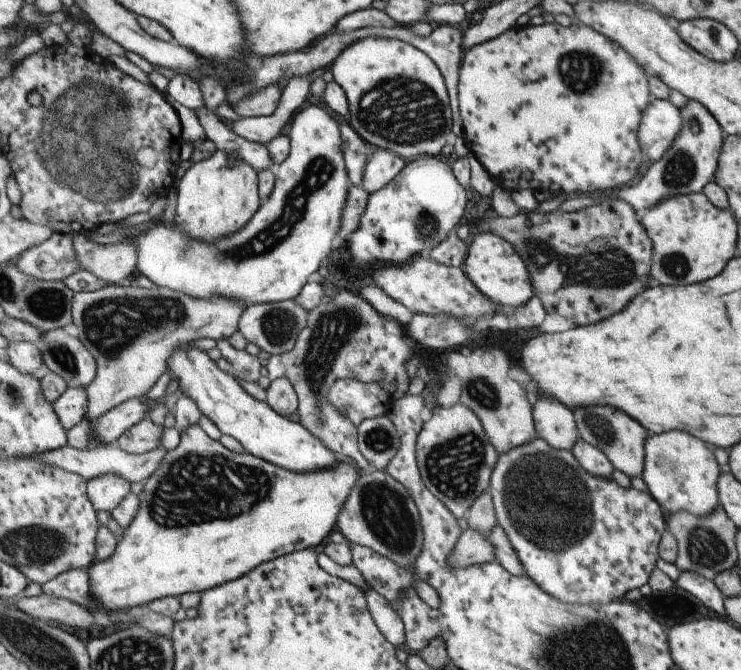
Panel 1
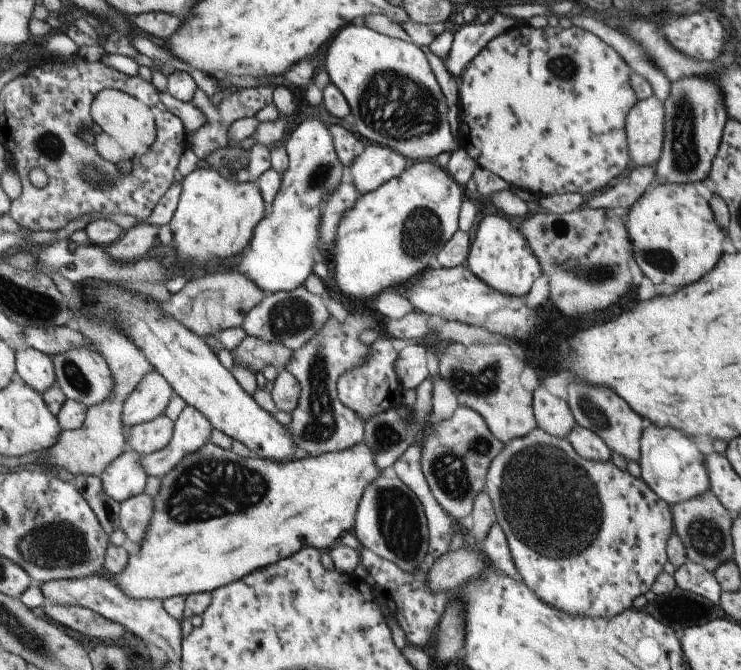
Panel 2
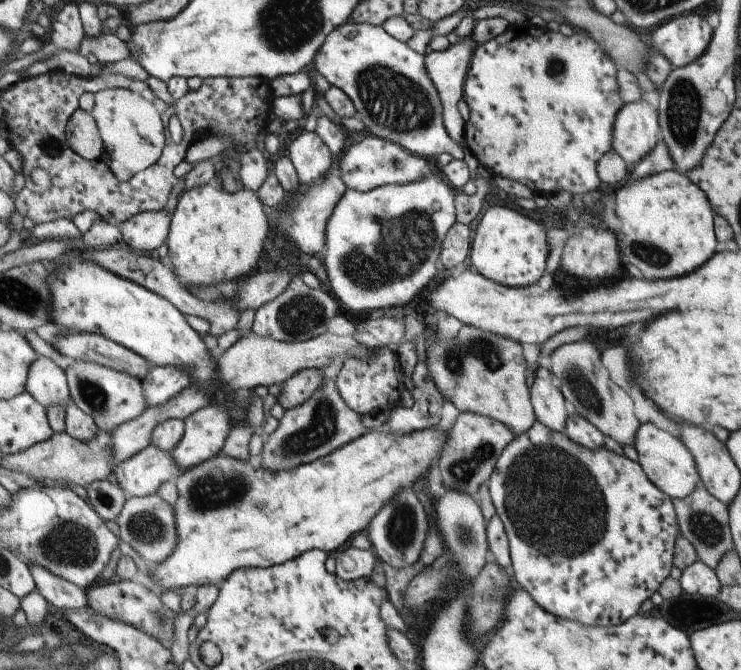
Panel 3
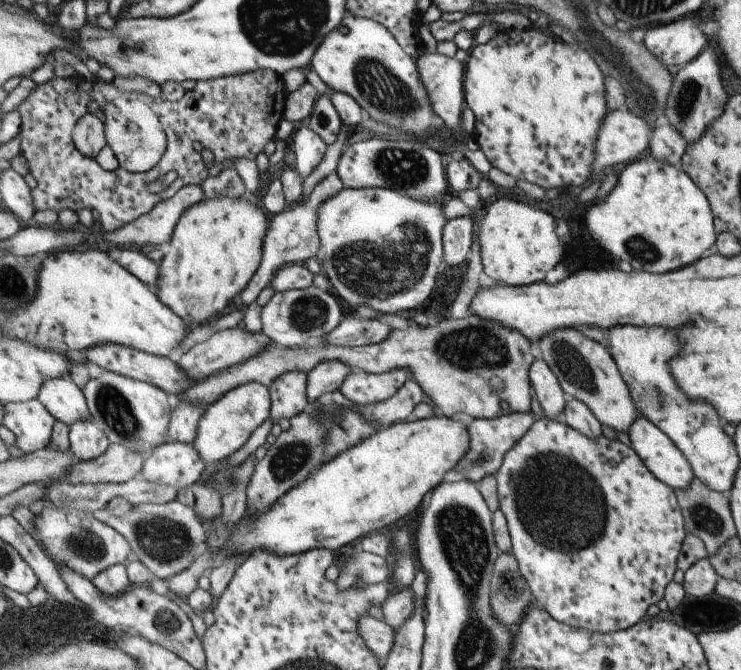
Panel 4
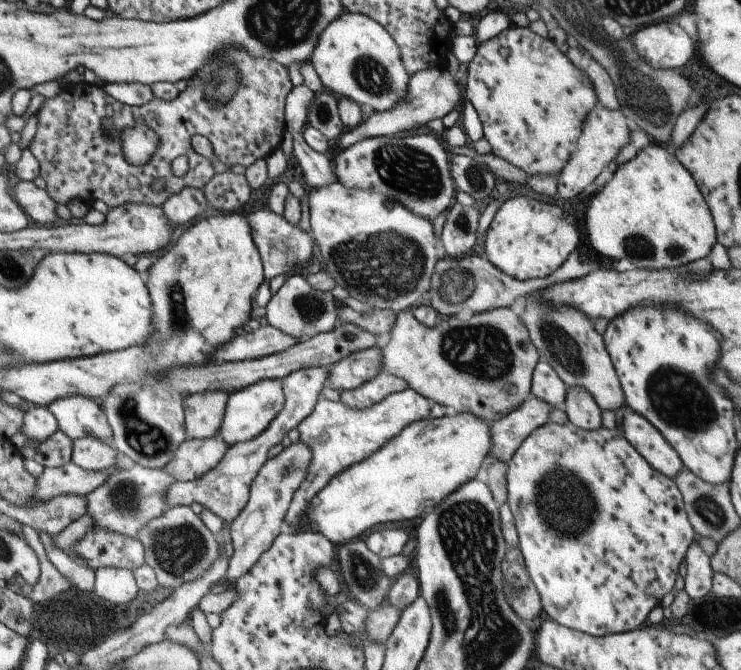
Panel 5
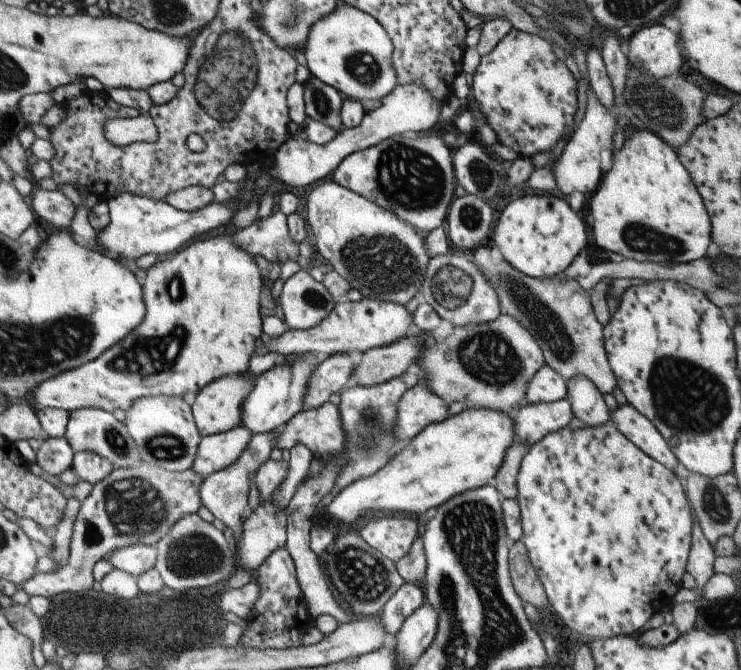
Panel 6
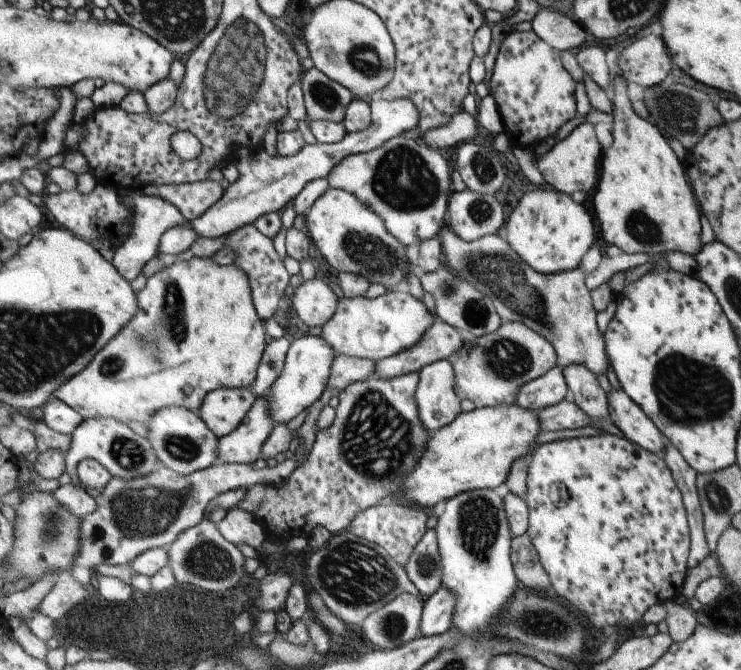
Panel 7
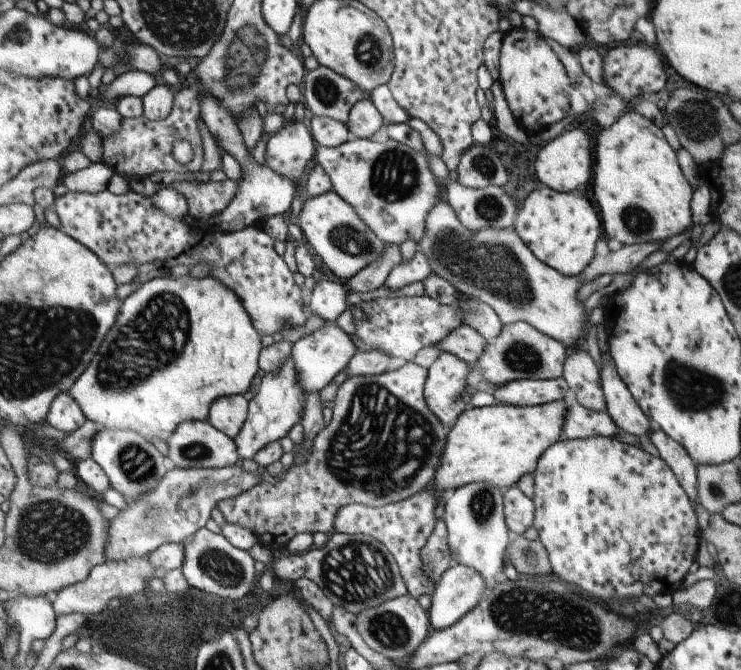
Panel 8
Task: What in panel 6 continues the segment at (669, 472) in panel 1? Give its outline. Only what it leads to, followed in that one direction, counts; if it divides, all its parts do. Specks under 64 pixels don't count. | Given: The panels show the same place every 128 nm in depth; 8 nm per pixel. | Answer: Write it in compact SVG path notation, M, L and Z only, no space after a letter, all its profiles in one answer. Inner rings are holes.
M627 403L621 404L611 416L611 420L616 423L621 434L625 435L643 454L659 462L661 466L667 467L667 470L675 472L680 468L677 456L670 450L661 432L633 406Z

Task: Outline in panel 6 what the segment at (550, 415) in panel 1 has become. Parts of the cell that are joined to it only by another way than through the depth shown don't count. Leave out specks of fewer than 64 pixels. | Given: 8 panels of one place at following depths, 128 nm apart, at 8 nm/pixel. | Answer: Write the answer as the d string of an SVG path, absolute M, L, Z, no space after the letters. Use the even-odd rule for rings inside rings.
M545 364L528 389L528 404L553 403L566 399L568 382L551 366Z

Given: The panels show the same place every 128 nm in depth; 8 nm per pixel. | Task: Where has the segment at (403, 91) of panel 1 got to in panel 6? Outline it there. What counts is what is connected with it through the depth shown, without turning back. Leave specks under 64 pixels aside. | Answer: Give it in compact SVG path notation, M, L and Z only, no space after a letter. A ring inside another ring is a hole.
M345 3L311 28L309 40L303 49L311 75L333 86L343 96L359 102L382 101L398 88L394 52L394 40L386 28L371 14Z

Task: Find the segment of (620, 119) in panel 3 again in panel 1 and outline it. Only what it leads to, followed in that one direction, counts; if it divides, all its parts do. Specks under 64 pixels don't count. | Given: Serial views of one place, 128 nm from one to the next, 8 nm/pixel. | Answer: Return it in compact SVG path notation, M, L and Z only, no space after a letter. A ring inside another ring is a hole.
M652 99L642 112L637 139L643 158L653 164L662 158L681 129L681 112L667 99Z

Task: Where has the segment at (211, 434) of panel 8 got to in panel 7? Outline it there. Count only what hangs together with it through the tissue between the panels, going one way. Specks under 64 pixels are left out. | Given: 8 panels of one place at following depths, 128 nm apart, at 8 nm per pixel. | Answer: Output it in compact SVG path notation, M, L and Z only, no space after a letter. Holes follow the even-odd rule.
M165 406L149 420L146 427L149 434L147 440L151 442L160 465L181 475L189 475L210 468L219 460L217 456L219 437L209 430L209 426L193 410L187 410L183 406Z

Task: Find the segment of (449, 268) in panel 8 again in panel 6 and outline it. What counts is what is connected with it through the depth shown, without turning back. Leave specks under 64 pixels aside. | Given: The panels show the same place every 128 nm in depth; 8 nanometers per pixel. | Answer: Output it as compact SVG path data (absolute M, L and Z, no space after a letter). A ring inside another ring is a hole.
M492 243L477 246L471 253L475 264L487 278L491 278L499 300L502 314L517 318L542 346L546 364L564 379L571 380L583 374L595 382L603 394L612 394L618 387L618 379L606 352L606 336L603 324L599 322L591 304L591 296L575 278L539 279L531 278L511 266L507 260L495 262L493 253L497 251Z

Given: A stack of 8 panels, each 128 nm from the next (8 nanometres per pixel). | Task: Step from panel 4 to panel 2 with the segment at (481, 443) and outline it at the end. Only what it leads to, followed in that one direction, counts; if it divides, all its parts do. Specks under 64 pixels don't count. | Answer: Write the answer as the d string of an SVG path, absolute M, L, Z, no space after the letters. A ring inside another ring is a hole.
M460 406L447 420L433 425L422 444L422 465L430 489L458 525L469 521L478 494L486 488L491 463L501 454L505 443L490 429L482 414Z

